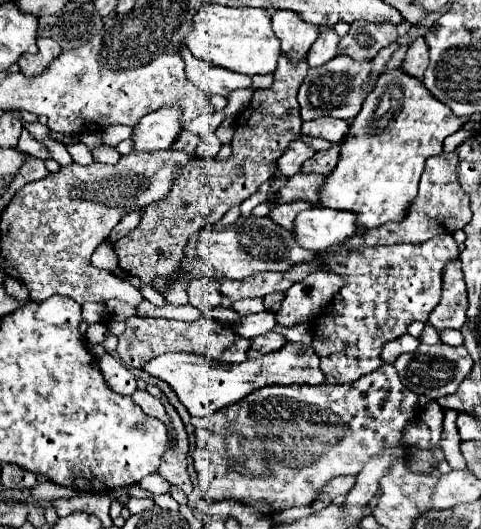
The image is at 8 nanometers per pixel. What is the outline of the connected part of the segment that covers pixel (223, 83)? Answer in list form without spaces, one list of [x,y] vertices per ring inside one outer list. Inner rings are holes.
[[[181,45],[179,53],[181,53],[181,59],[185,61],[187,79],[211,95],[215,95],[215,93],[229,95],[235,89],[251,87],[249,77],[239,75],[239,73],[229,73],[229,69],[221,69],[221,67],[205,63],[201,59],[195,59],[185,45]]]

